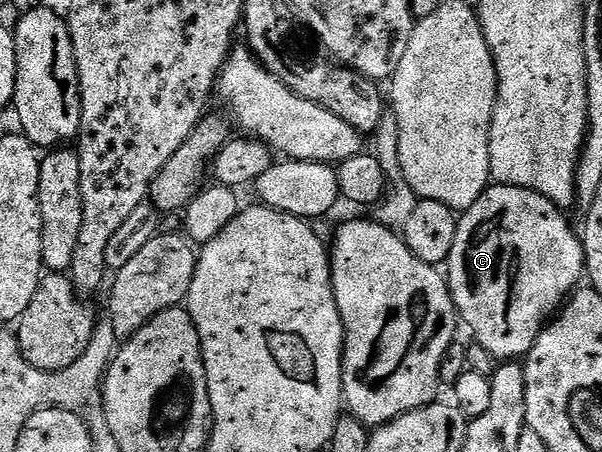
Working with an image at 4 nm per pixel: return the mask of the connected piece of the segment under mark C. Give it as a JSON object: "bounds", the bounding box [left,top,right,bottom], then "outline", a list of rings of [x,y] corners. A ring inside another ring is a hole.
{"bounds":[447,185,585,361],"outline":[[[490,185],[479,199],[458,218],[455,245],[451,245],[451,253],[449,254],[449,262],[447,264],[449,292],[453,298],[453,304],[457,307],[460,322],[464,326],[465,323],[469,326],[469,331],[477,338],[478,345],[487,354],[494,355],[494,360],[517,361],[528,355],[531,348],[535,345],[539,333],[545,328],[545,324],[554,318],[558,308],[568,300],[578,284],[582,282],[585,275],[585,248],[582,240],[579,238],[578,232],[576,235],[573,232],[572,225],[561,215],[564,215],[562,208],[557,207],[547,197],[541,196],[535,191],[528,191],[527,188]]]}

